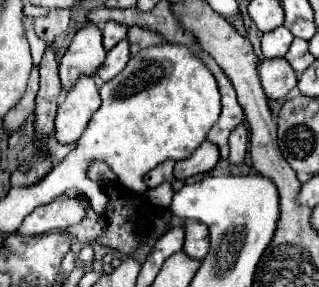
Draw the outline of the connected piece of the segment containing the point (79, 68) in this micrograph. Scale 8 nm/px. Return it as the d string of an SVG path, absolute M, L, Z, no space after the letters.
M90 22L76 32L72 44L60 60L62 92L68 92L82 74L92 76L104 62L106 50L102 46L102 34L98 26Z

